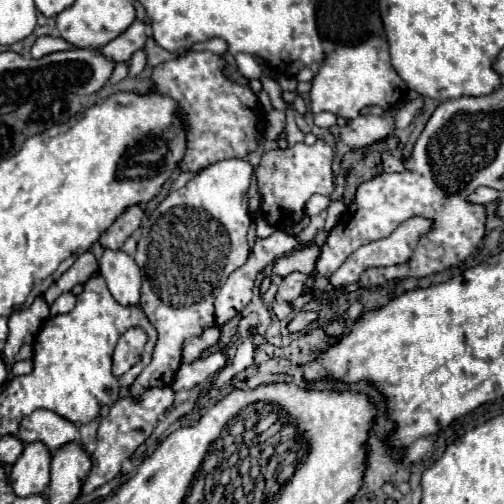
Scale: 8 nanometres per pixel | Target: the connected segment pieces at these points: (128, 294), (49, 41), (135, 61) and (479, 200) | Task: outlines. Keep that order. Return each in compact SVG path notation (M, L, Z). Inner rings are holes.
M104 250L100 260L100 276L106 280L108 290L114 300L122 306L138 306L140 304L140 288L142 276L134 258L126 252Z
M42 36L42 38L38 38L38 40L34 42L30 54L32 54L32 58L42 58L42 56L46 56L46 54L52 54L52 52L58 52L58 50L70 50L70 48L74 48L74 46L70 46L70 44L68 44L66 40L62 40L62 38Z
M140 48L132 58L130 58L130 74L128 76L138 76L146 66L146 50Z
M476 188L468 196L468 202L472 202L472 204L490 204L490 202L496 202L498 198L500 198L500 192L492 190L492 188Z

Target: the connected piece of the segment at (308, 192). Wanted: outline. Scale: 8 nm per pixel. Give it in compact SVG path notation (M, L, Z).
M316 140L314 146L296 144L286 150L270 150L262 156L256 168L258 190L262 194L262 212L268 222L280 230L296 224L304 216L304 204L312 194L332 194L334 192L334 172L332 172L334 150L324 142Z

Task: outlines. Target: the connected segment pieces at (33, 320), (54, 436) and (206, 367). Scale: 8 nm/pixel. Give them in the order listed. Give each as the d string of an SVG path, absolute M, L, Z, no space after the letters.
M42 296L36 298L28 308L20 308L8 318L10 334L8 334L6 348L4 348L4 358L8 364L14 364L14 354L18 354L24 342L34 342L40 326L48 318L50 318L48 304L44 302Z
M36 410L32 416L24 418L20 424L18 438L24 444L32 442L44 442L50 450L60 450L66 444L78 442L80 432L78 426L64 420L62 416L50 412L50 410Z
M214 352L206 358L198 358L190 364L182 364L180 370L176 372L176 378L174 378L170 390L174 392L174 396L180 396L182 392L190 392L196 386L204 384L212 374L222 370L226 366L226 362L228 362L228 358L222 352Z

